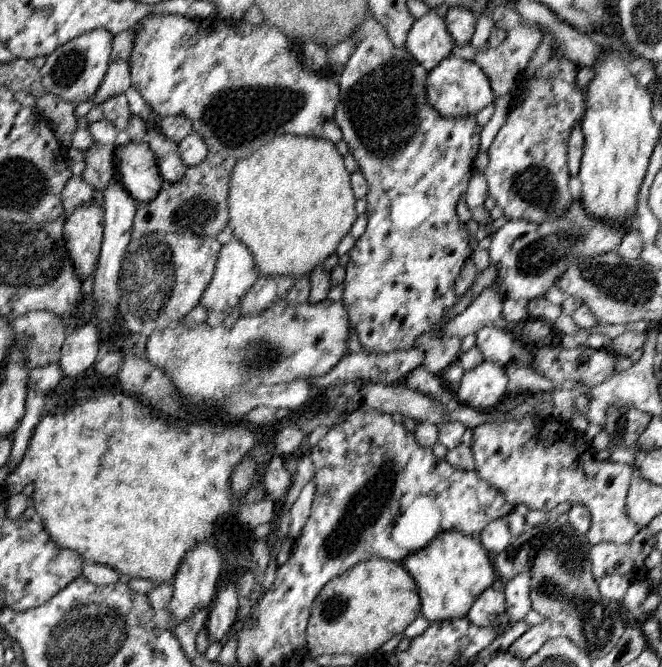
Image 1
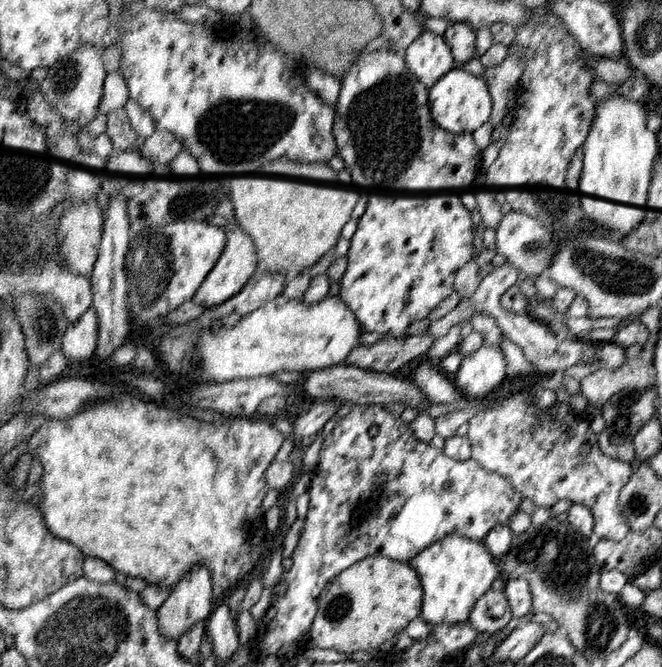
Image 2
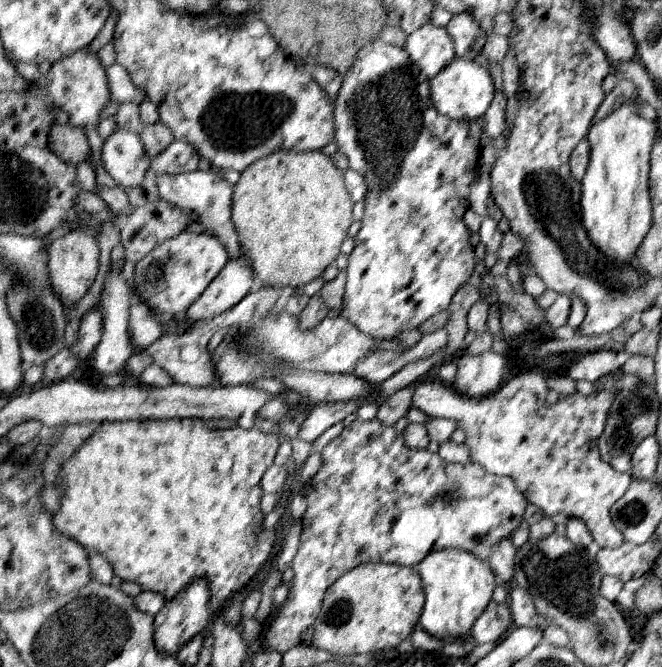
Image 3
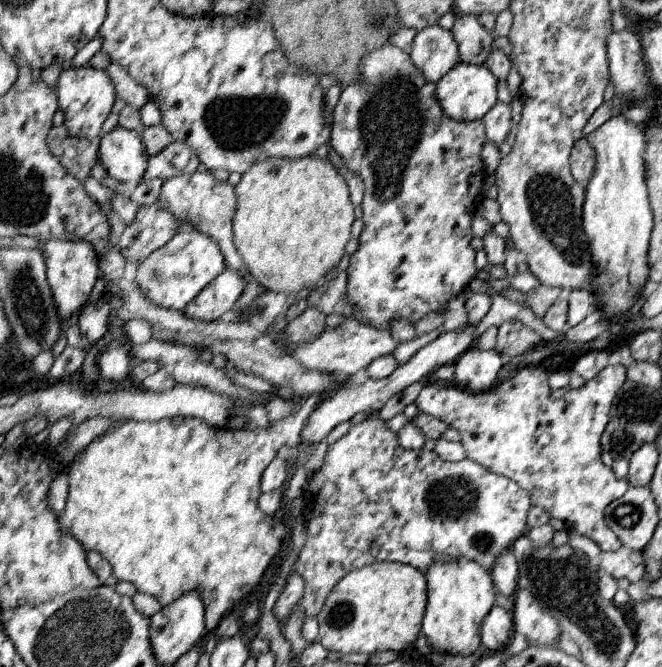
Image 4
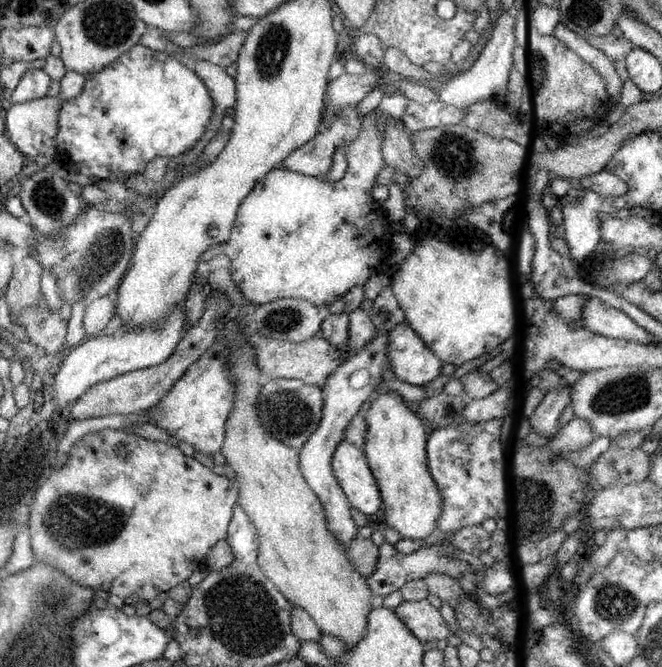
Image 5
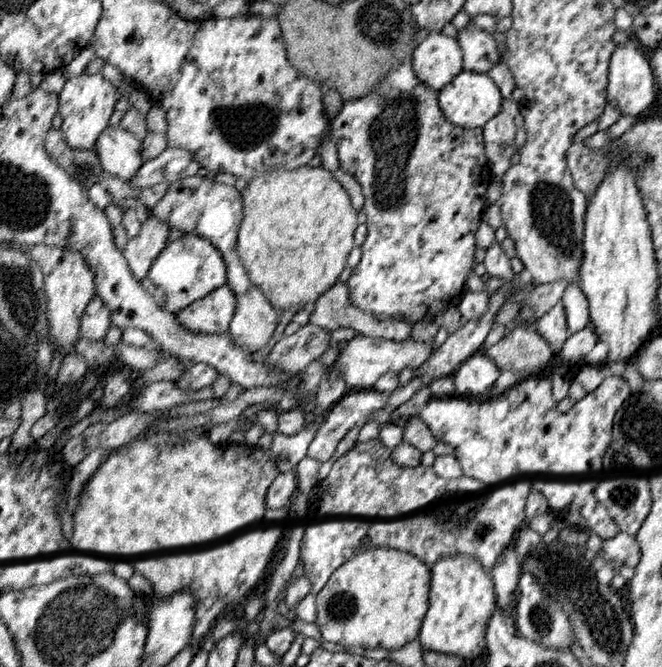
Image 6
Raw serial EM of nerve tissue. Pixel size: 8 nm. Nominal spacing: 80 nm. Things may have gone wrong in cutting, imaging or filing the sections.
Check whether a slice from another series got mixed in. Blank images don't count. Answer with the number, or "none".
5

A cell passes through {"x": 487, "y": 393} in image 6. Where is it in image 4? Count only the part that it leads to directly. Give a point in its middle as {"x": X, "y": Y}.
{"x": 476, "y": 370}

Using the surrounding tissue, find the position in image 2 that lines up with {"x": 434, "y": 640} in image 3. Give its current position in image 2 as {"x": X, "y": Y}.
{"x": 434, "y": 636}

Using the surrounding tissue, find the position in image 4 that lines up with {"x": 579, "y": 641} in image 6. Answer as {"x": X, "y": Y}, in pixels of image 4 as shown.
{"x": 581, "y": 654}

